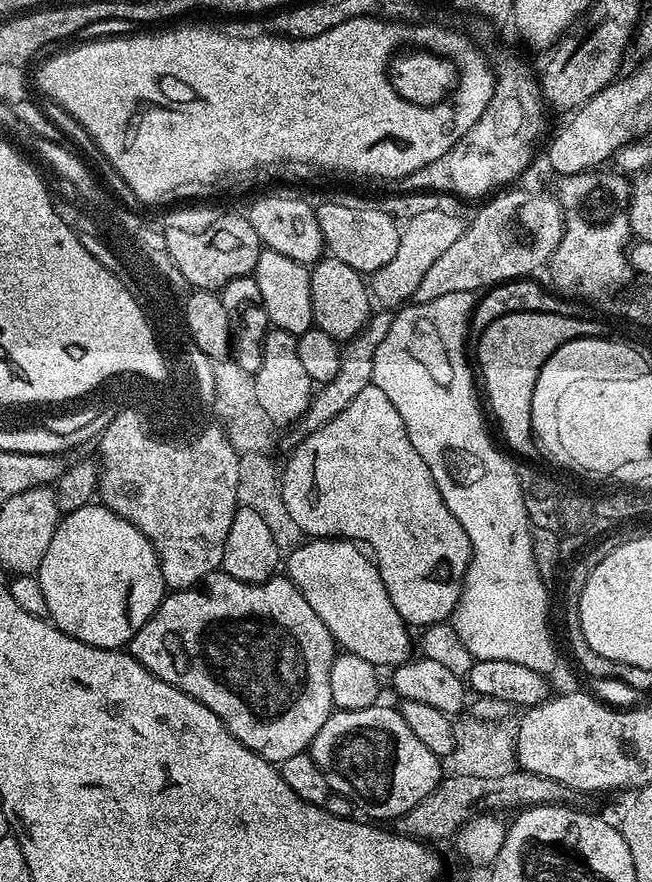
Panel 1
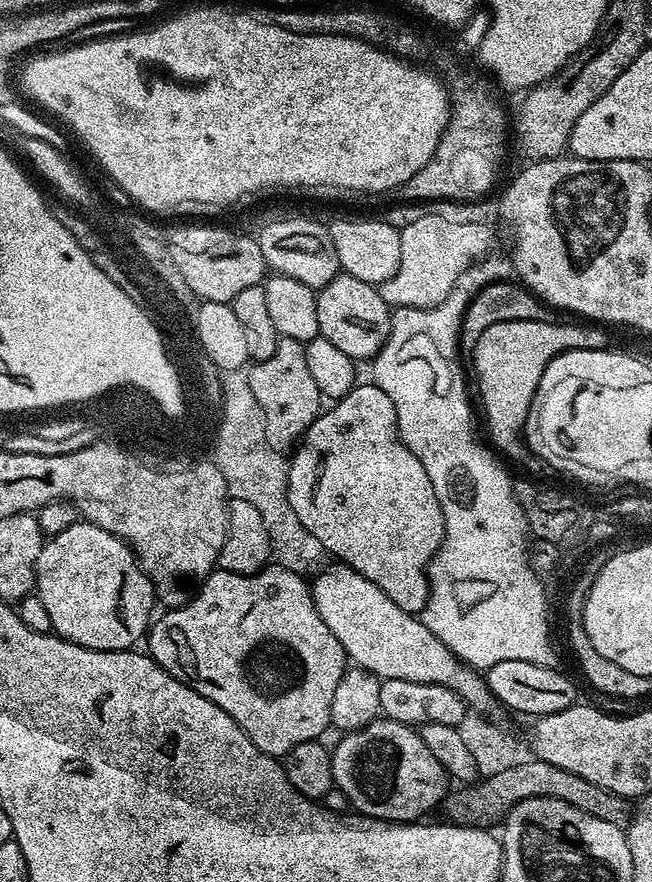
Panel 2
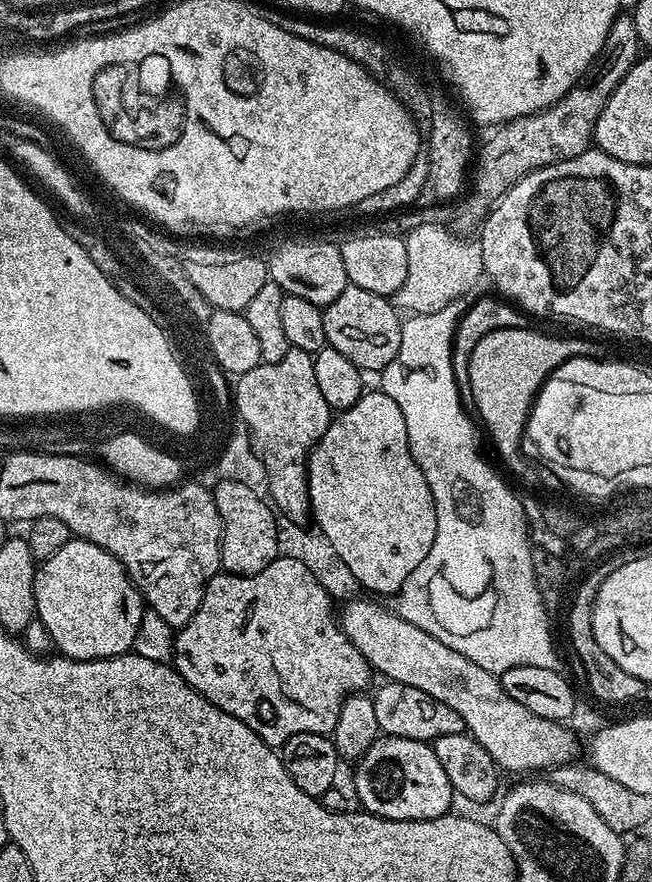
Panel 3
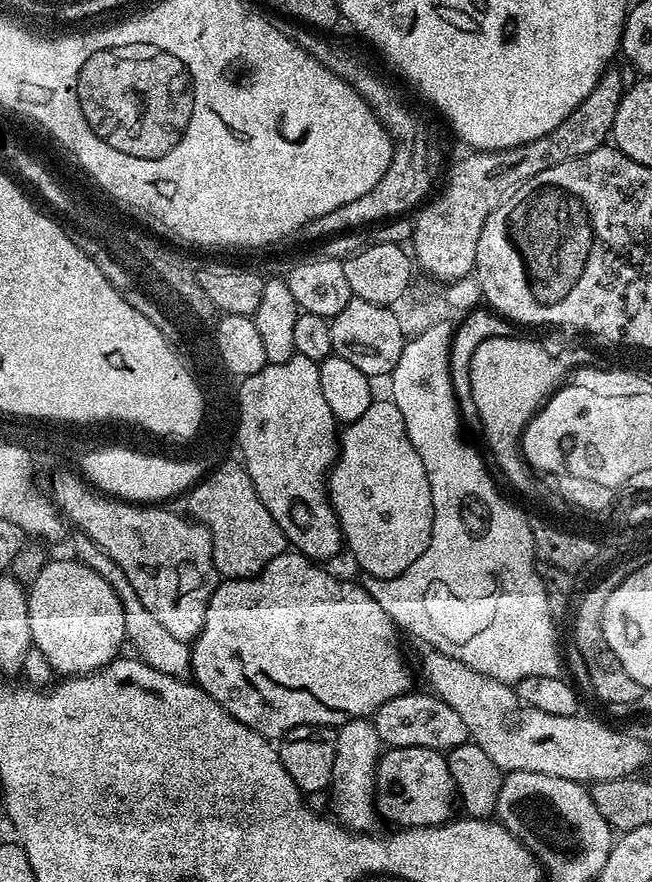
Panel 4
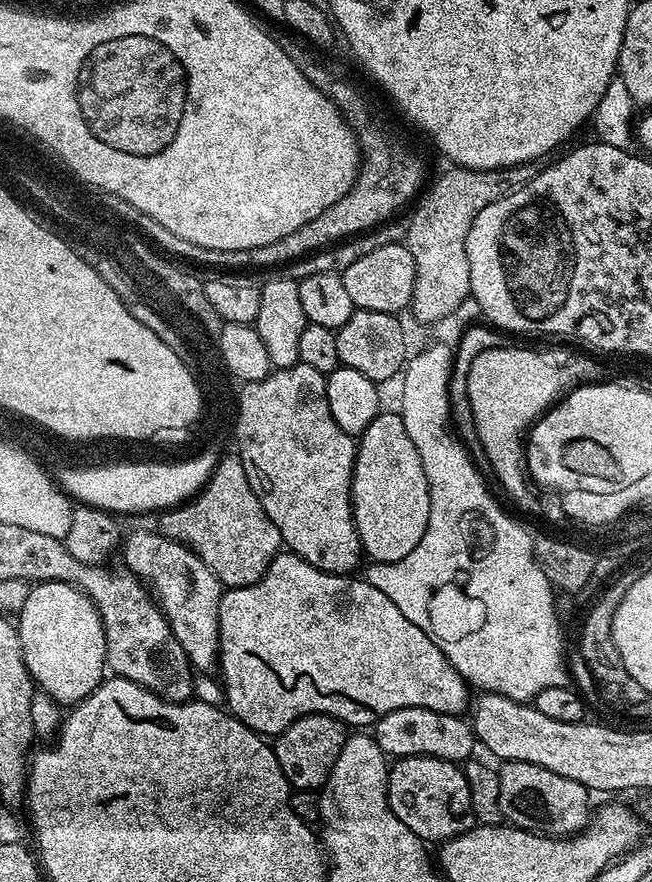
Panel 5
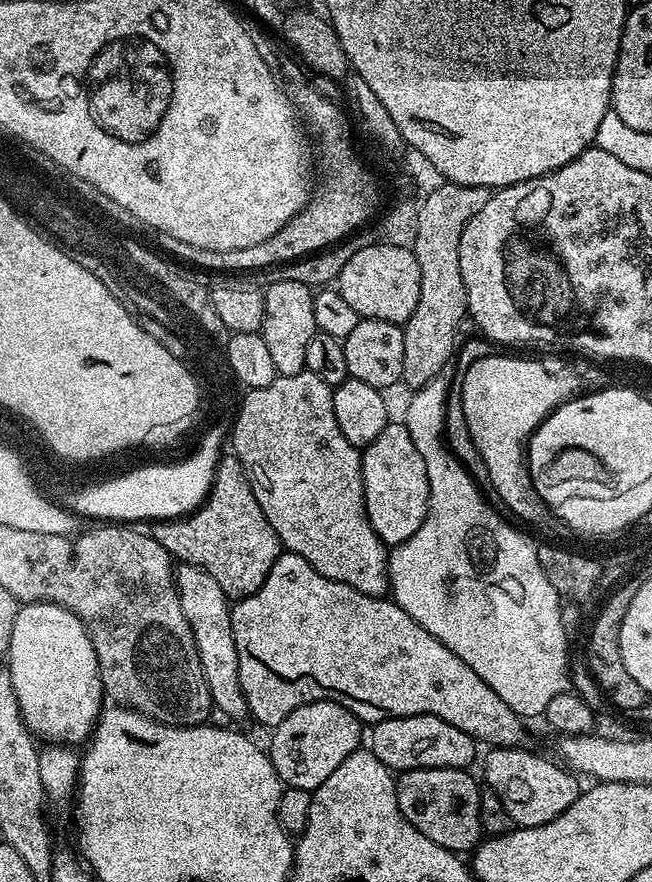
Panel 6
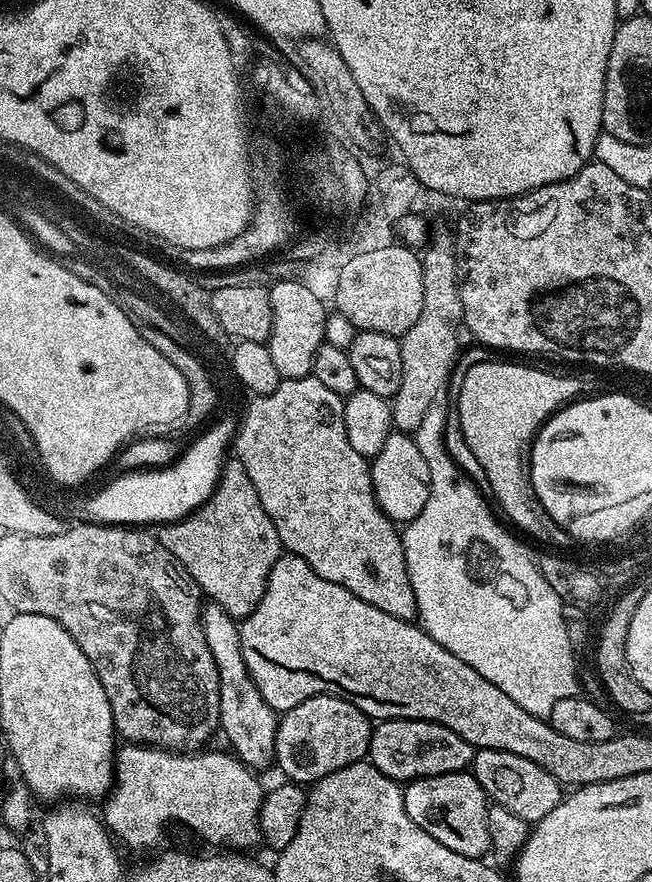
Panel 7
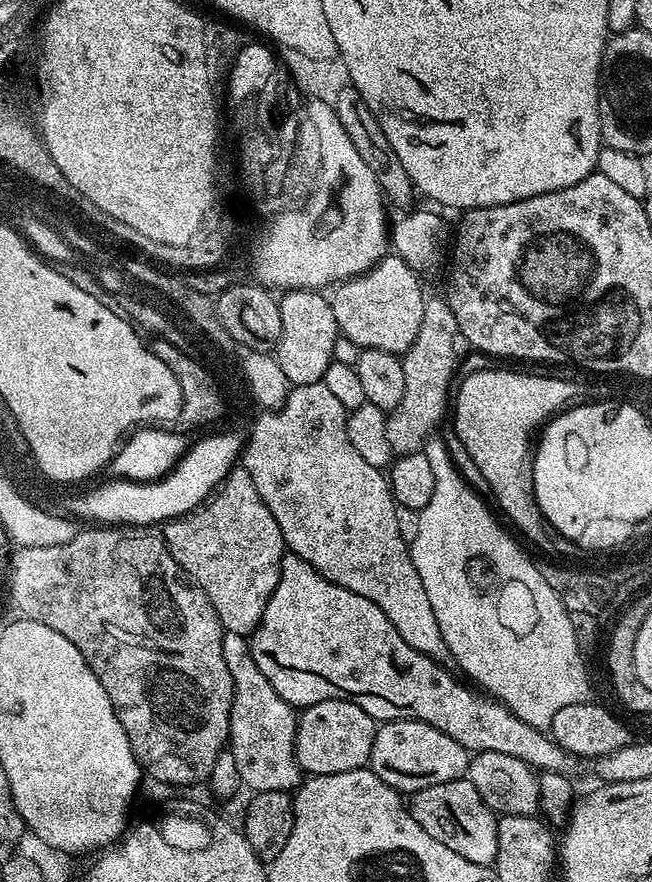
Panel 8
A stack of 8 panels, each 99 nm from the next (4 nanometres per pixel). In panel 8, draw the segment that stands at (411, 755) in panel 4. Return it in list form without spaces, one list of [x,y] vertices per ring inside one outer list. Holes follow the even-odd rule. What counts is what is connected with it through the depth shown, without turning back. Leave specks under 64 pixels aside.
[[[466,778],[454,782],[442,782],[438,786],[426,786],[426,790],[411,793],[410,811],[414,822],[430,834],[430,838],[438,838],[442,846],[450,846],[454,854],[462,854],[466,862],[474,862],[485,866],[496,863],[498,854],[498,819],[482,802],[478,790]]]

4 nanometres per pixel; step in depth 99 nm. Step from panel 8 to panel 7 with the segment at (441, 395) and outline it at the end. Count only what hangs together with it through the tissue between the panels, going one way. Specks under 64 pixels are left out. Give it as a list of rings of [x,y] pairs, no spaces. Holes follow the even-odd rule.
[[[433,227],[430,232],[430,239],[420,256],[420,261],[422,262],[422,314],[418,314],[418,322],[414,322],[414,326],[410,326],[410,330],[406,330],[406,334],[399,337],[400,349],[402,350],[402,386],[398,386],[396,395],[390,400],[393,429],[409,434],[415,433],[416,427],[420,425],[426,414],[426,410],[437,403],[436,395],[443,390],[444,383],[446,385],[449,383],[452,368],[456,365],[457,355],[462,348],[456,335],[462,332],[464,323],[453,233],[449,229],[447,232],[444,228]]]

